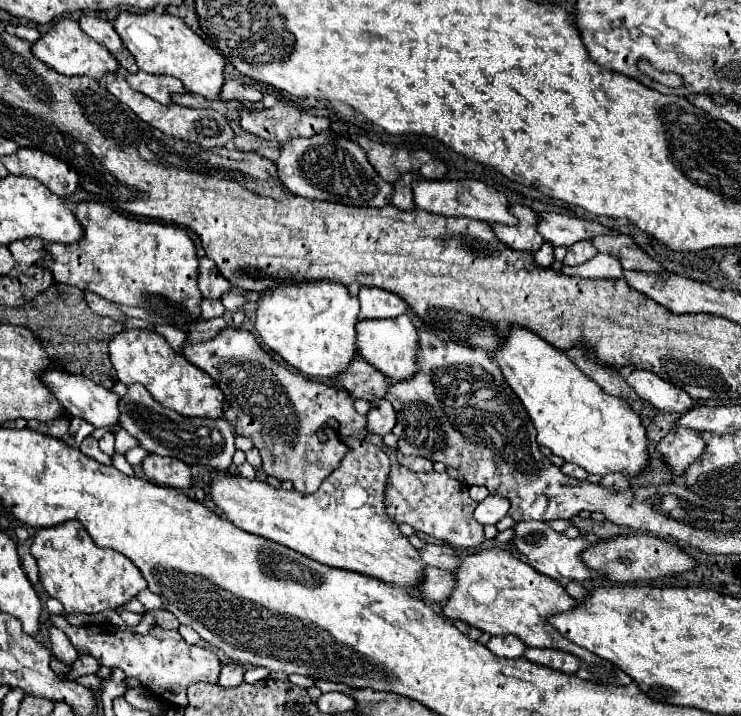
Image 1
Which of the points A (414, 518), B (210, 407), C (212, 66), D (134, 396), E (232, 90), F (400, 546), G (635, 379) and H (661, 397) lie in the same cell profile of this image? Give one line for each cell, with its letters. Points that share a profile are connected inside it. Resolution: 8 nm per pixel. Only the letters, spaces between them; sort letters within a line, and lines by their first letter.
A
B
C
D
E
F
G H

